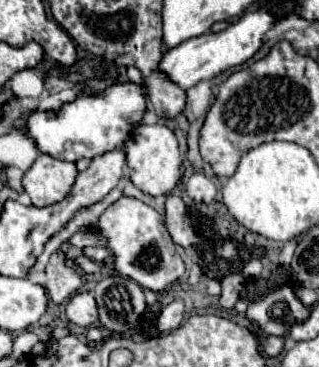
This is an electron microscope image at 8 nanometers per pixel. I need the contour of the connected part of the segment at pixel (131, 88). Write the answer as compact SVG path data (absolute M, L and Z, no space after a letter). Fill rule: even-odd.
M125 83L125 85L113 85L105 91L105 97L95 97L95 95L89 95L89 97L77 97L75 101L67 103L61 107L61 111L49 115L49 113L43 113L43 111L35 111L27 117L25 121L25 127L23 131L29 133L35 141L37 141L37 147L39 151L47 153L47 155L53 155L57 159L63 159L63 161L77 161L81 157L93 157L93 155L101 155L101 153L107 153L107 151L113 151L119 143L125 141L133 121L137 121L141 115L145 113L145 89L135 85L135 83Z

